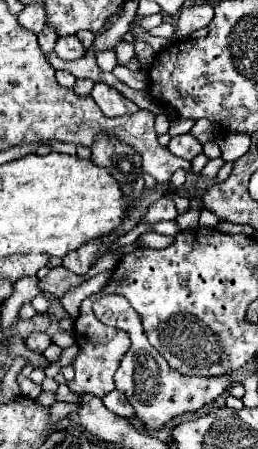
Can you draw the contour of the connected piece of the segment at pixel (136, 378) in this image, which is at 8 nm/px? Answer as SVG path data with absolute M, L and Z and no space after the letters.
M142 324L138 326L138 330L130 332L130 342L132 342L130 350L122 356L114 382L116 382L116 390L126 394L126 398L134 406L136 416L148 428L158 428L178 414L194 412L202 408L204 404L216 400L230 384L228 376L200 378L200 376L184 376L180 372L174 372L168 366L168 362L158 354L158 350L148 342Z

